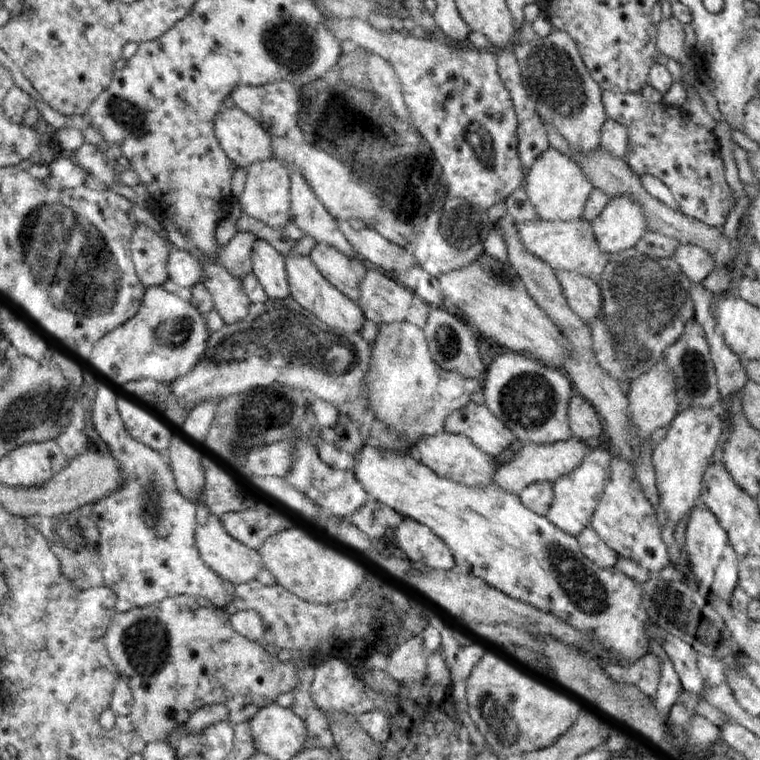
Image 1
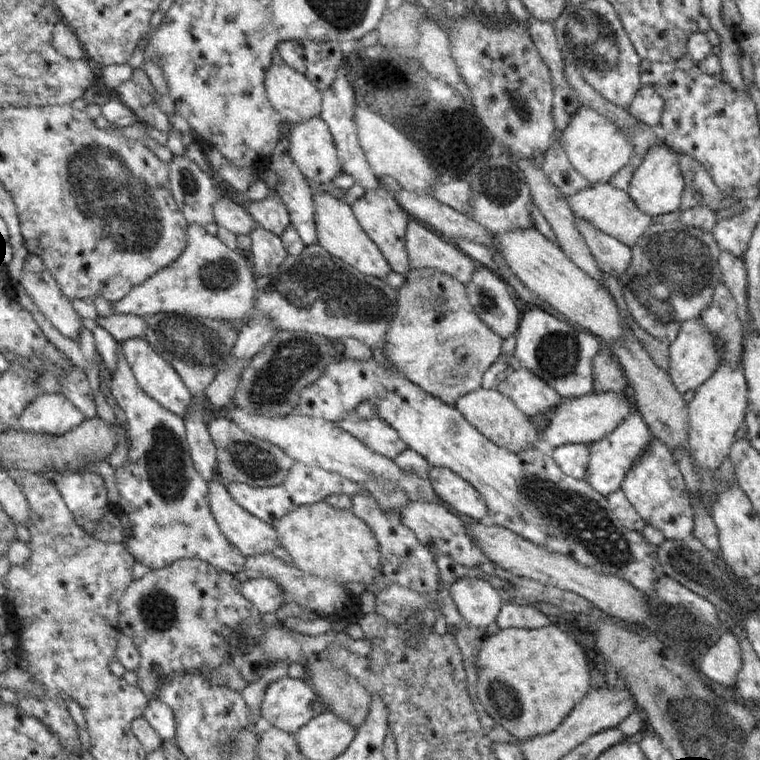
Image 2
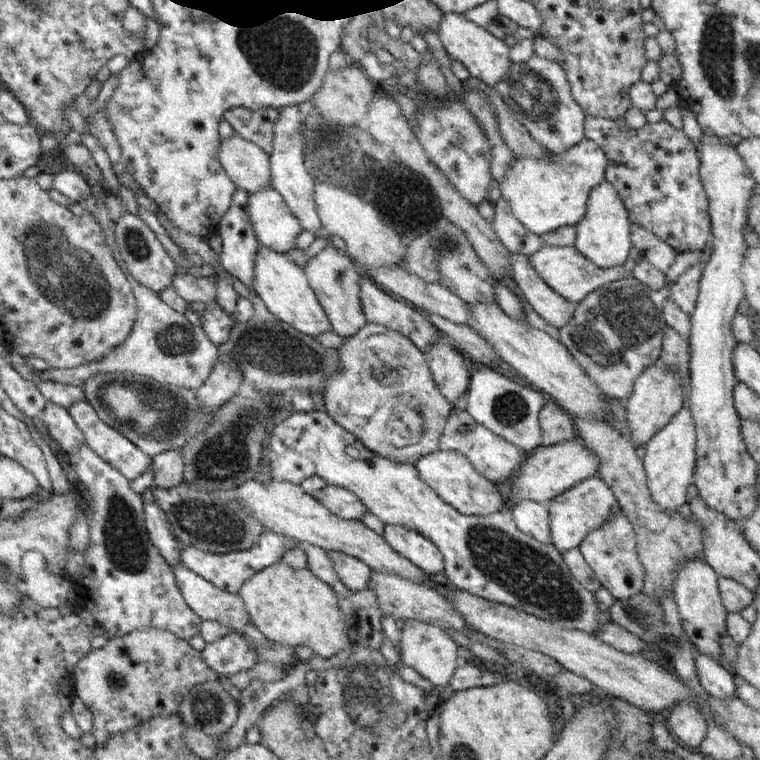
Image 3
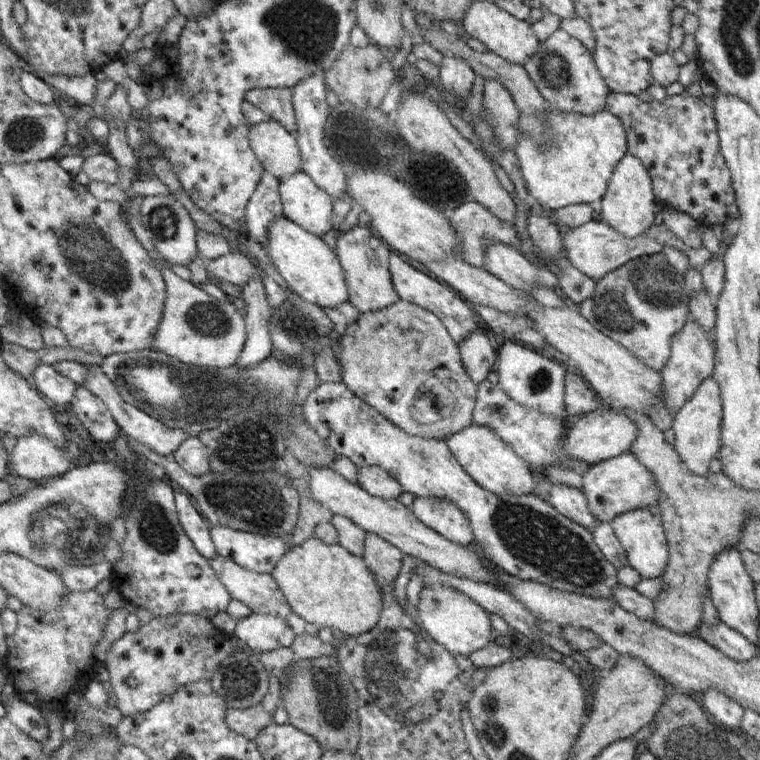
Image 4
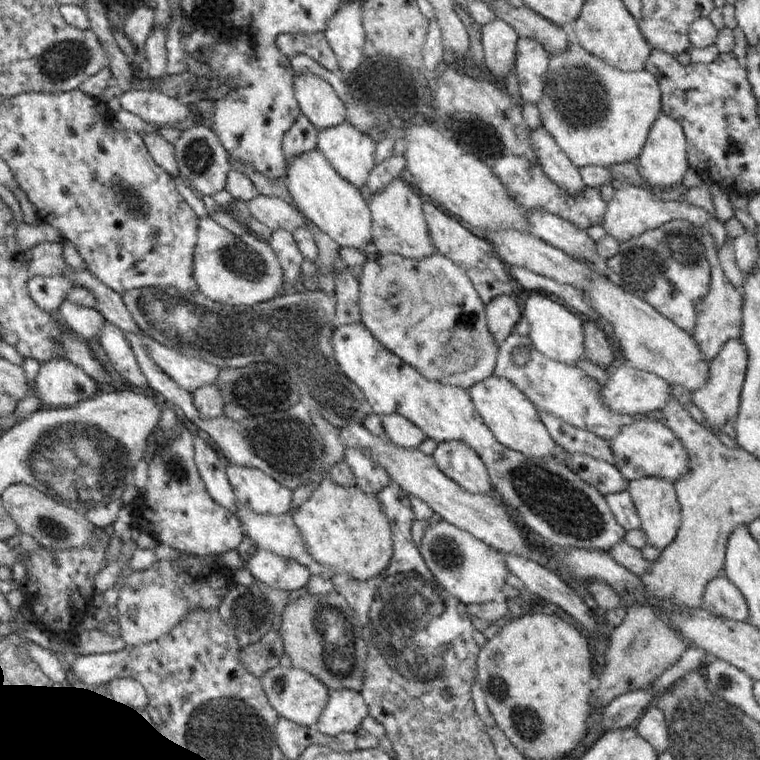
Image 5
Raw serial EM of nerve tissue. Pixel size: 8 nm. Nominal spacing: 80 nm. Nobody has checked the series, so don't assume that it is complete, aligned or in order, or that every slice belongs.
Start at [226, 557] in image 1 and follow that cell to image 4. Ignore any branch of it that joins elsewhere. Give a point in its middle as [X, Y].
[259, 591]

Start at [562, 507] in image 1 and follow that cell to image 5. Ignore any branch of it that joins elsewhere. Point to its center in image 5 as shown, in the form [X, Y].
[644, 450]

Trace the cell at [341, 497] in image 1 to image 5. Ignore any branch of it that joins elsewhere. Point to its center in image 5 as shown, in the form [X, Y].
[404, 433]

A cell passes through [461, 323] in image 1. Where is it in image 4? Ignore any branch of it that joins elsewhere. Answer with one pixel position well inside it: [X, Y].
[479, 358]

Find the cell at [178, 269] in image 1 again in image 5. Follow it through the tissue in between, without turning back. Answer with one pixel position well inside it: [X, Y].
[277, 215]

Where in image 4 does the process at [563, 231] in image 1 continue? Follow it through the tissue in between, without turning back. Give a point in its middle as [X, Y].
[596, 250]

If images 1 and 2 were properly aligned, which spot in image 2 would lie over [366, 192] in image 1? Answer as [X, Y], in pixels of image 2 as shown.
[403, 147]

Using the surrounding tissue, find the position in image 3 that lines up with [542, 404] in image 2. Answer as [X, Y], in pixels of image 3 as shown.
[494, 461]

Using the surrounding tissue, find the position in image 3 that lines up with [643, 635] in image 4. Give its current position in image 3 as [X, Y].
[615, 661]

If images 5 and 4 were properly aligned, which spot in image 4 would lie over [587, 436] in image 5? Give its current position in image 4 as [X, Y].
[571, 478]

